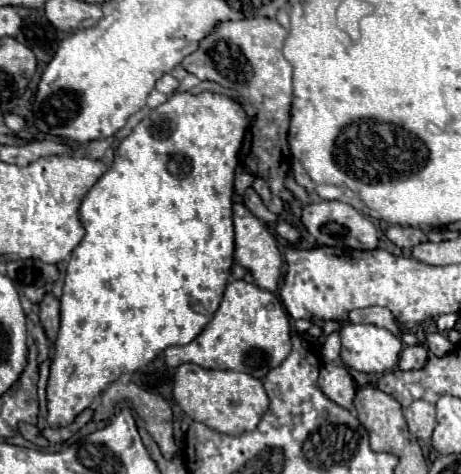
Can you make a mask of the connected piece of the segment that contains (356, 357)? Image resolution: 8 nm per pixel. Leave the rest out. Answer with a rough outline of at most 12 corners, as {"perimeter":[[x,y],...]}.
{"perimeter":[[345,323],[347,367],[379,375],[397,367],[403,345],[377,325]]}

